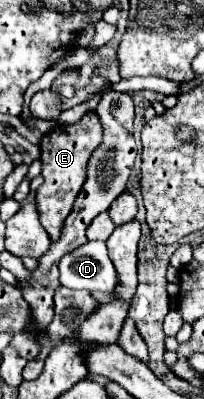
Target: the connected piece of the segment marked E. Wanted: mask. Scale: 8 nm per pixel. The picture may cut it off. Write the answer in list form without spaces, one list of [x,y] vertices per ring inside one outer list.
[[[87,112],[73,126],[61,126],[47,132],[41,140],[41,160],[43,160],[43,178],[45,182],[37,190],[37,212],[43,228],[47,230],[51,242],[57,242],[65,218],[69,216],[73,202],[85,182],[85,160],[95,146],[101,144],[101,122],[95,112]]]

